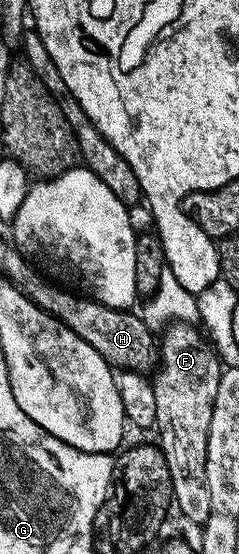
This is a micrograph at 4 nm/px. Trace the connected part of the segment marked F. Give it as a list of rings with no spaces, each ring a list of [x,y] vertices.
[[[173,322],[163,332],[164,337],[161,335],[158,340],[158,371],[151,381],[157,406],[154,428],[160,431],[158,447],[164,453],[166,466],[170,470],[175,511],[180,511],[190,523],[202,526],[210,518],[206,458],[210,418],[218,398],[222,363],[208,336],[195,323]]]

